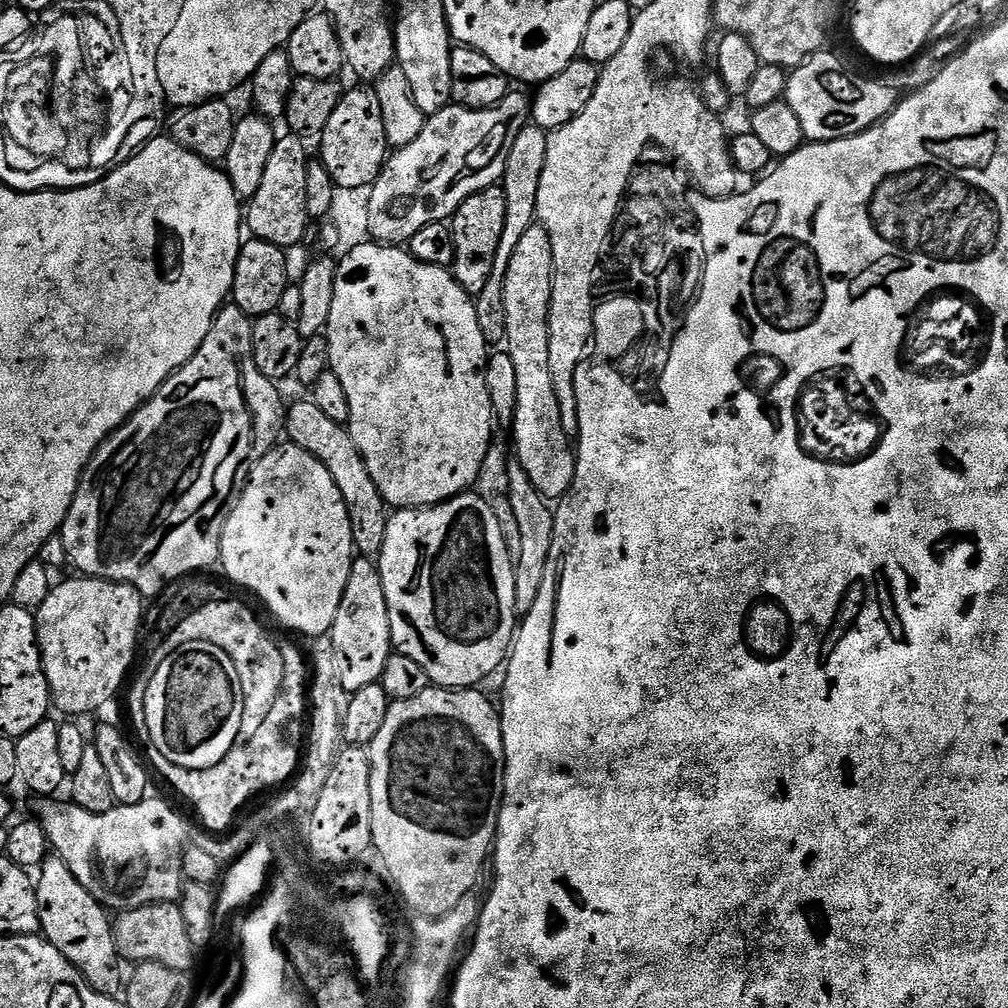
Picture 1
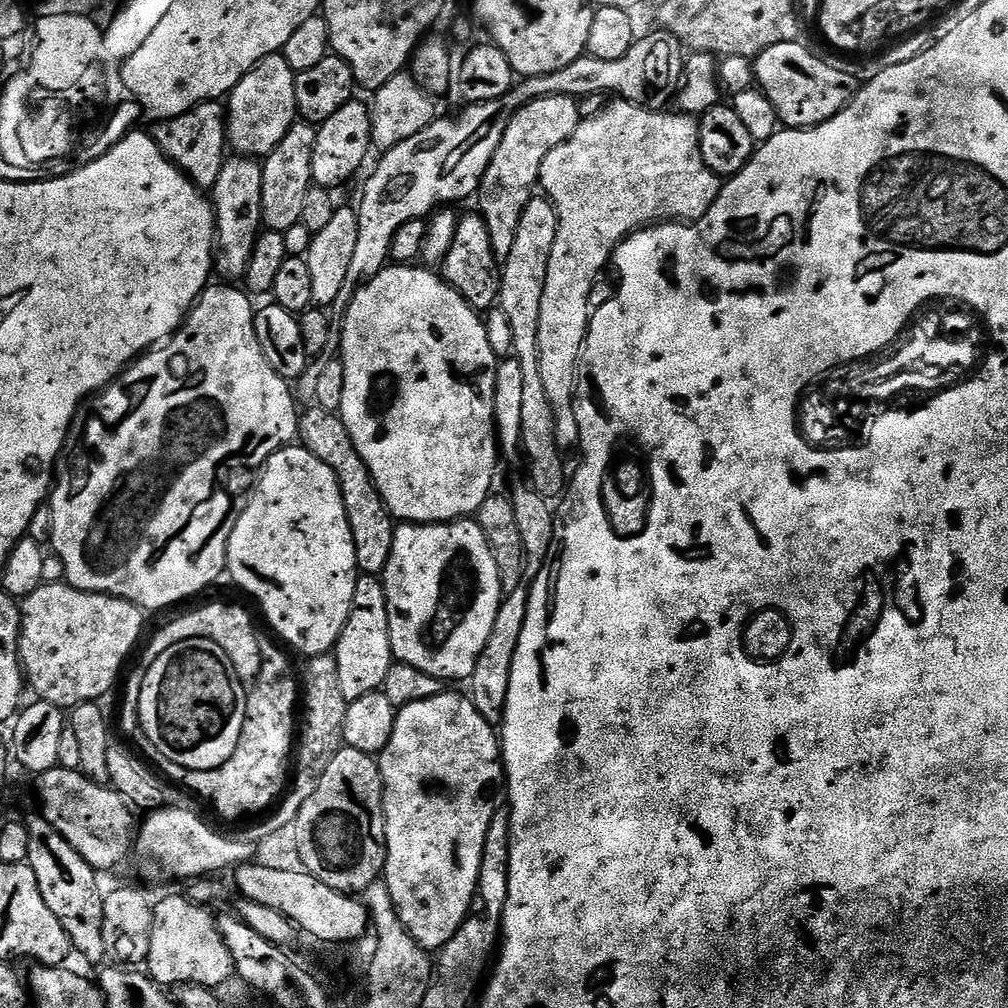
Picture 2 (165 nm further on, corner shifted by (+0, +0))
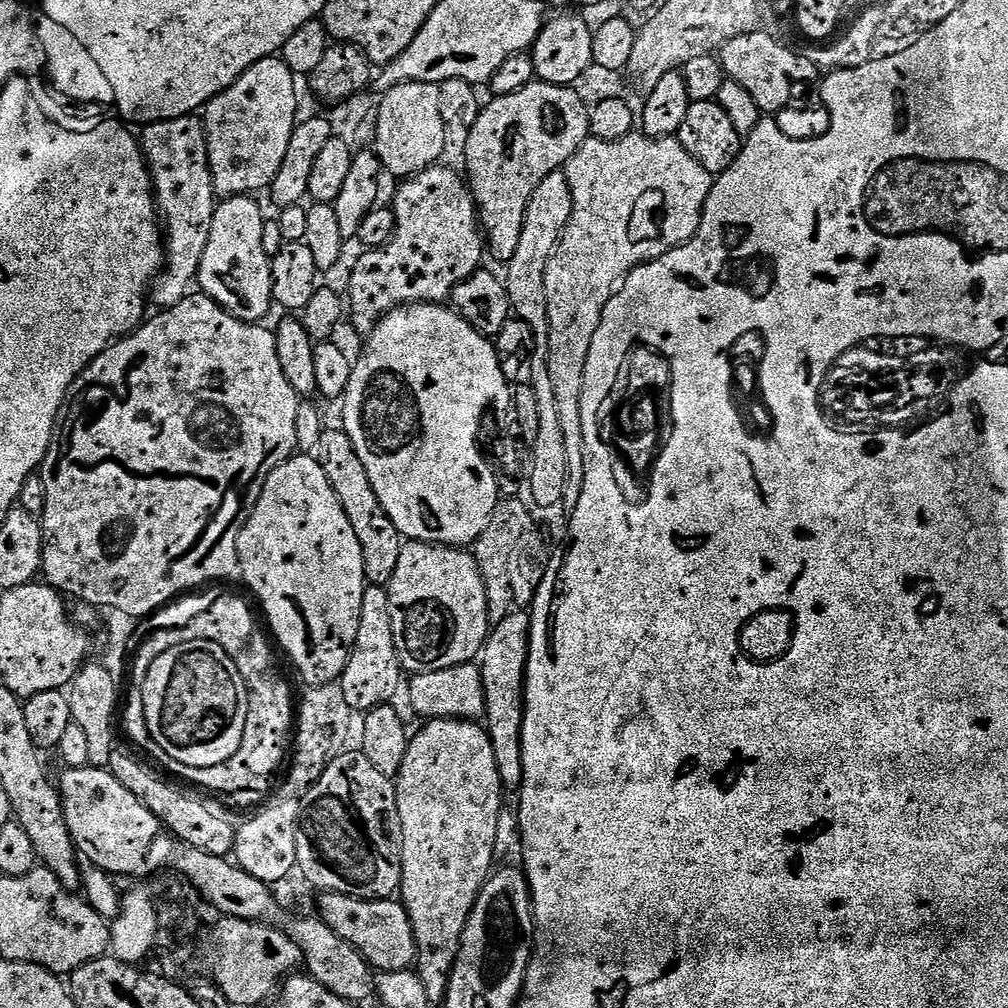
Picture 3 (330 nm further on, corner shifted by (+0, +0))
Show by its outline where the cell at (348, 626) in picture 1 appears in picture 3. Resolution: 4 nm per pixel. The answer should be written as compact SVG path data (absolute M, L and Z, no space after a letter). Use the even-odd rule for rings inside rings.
M384 586L365 587L362 598L362 618L358 622L358 638L354 642L348 664L339 684L346 694L346 702L350 702L353 713L363 714L377 708L379 704L389 703L396 691L401 691L402 669L400 659L394 646L394 630L390 622L390 602L388 589Z

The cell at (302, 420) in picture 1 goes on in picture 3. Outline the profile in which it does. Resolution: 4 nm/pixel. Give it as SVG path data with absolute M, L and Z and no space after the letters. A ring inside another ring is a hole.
M328 426L320 439L318 452L330 478L330 486L334 486L342 502L342 510L346 510L346 518L350 518L350 526L354 526L358 546L362 546L365 581L372 586L387 586L398 566L402 537L378 502L378 494L374 494L374 486L370 486L370 474L366 474L366 466L362 466L362 458L358 458L354 450L354 442L350 442L343 427Z

